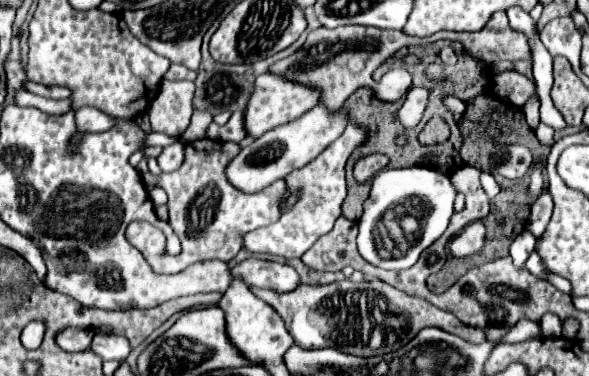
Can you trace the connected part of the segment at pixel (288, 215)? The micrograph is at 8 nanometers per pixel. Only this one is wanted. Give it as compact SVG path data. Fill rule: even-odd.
M348 124L342 136L334 144L330 144L316 160L290 172L286 176L286 192L280 200L280 212L282 212L280 220L266 228L258 228L244 234L242 238L244 248L252 254L266 252L285 259L300 258L322 234L330 232L340 216L342 200L346 198L346 178L344 178L346 160L352 154L352 150L360 142L364 142L364 138L366 138L364 128L356 128L356 124ZM294 194L296 194L296 202L288 206L288 198Z

